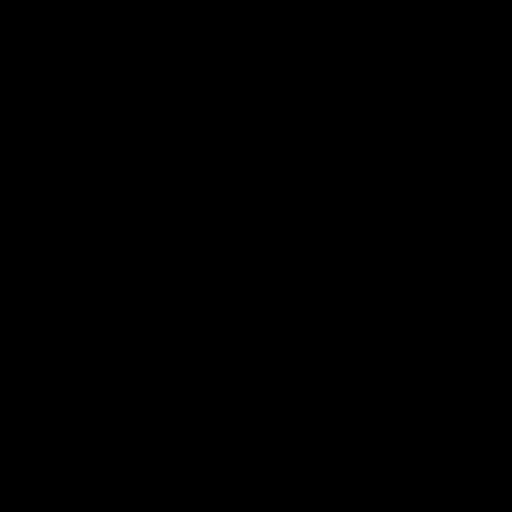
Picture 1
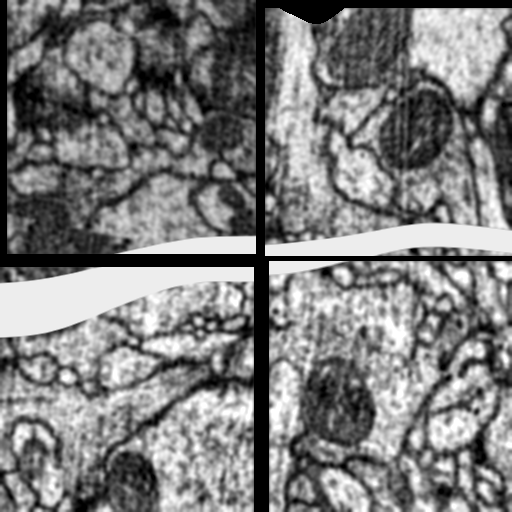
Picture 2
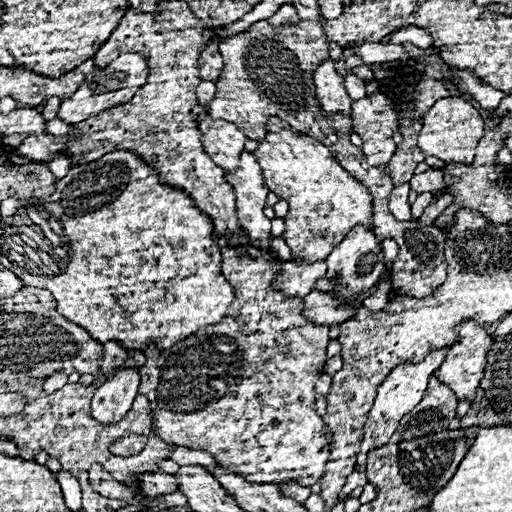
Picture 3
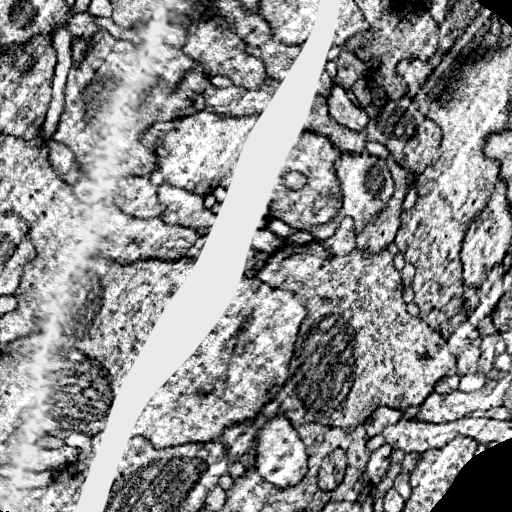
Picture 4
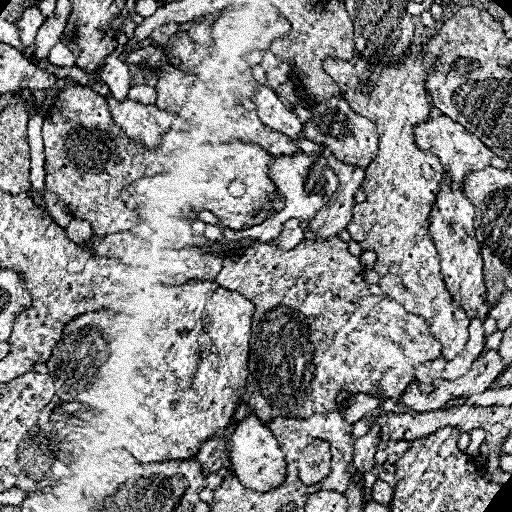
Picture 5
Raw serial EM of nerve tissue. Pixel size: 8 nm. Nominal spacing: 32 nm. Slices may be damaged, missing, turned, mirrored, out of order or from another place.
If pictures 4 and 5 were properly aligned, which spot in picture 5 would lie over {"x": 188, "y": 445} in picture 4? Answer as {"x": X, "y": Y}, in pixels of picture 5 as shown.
{"x": 168, "y": 461}

